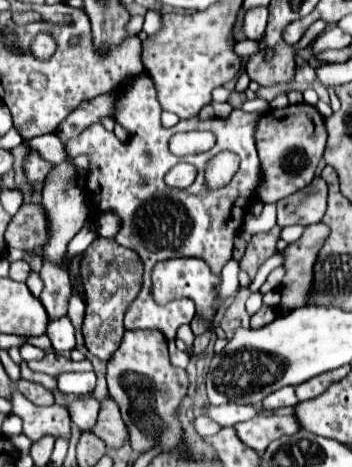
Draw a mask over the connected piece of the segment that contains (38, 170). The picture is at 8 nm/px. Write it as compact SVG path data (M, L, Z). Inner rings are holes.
M31 150L29 156L23 160L23 172L25 172L25 178L27 178L27 182L31 186L43 184L45 178L47 178L47 174L51 170L53 170L53 164L47 162L47 160L43 160L39 156L39 152L35 152L35 150Z

